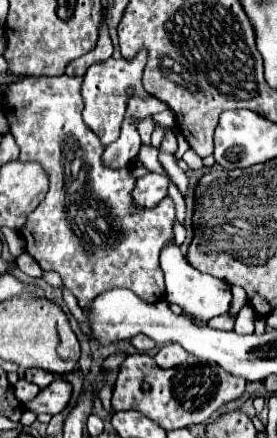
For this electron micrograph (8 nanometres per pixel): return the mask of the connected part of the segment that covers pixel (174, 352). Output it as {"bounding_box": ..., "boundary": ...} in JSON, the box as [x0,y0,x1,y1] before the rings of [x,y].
{"bounding_box":[156,343,188,369],"boundary":[[[170,343],[166,347],[162,347],[158,353],[156,353],[156,363],[164,369],[168,367],[176,367],[180,363],[184,363],[188,359],[188,351],[182,349],[182,345],[176,345],[176,343]]]}

